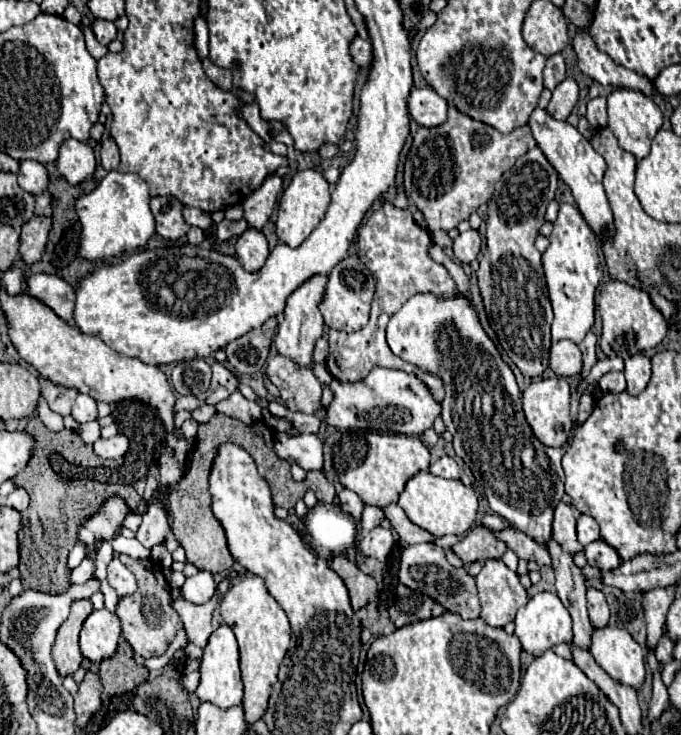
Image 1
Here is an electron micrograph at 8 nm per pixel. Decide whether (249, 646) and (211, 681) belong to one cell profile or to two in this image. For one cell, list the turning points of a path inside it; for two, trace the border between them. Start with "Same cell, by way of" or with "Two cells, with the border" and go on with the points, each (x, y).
Two cells, with the border (223, 622), (232, 627), (238, 642), (239, 668), (243, 683), (242, 706)

